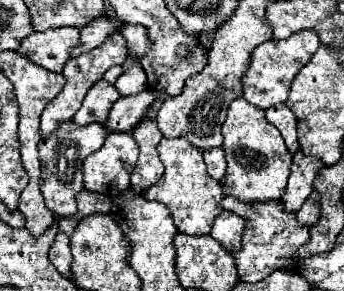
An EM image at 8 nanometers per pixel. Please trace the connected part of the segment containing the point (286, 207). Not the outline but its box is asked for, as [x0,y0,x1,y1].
[281,151,323,213]

